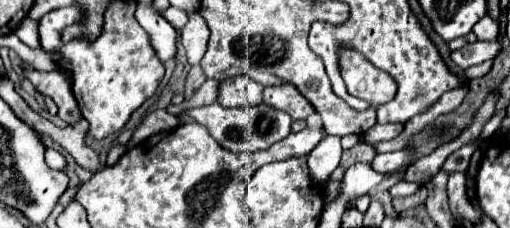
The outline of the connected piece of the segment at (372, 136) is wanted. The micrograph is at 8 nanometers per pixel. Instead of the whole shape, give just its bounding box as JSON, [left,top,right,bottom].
[366,123,402,143]

